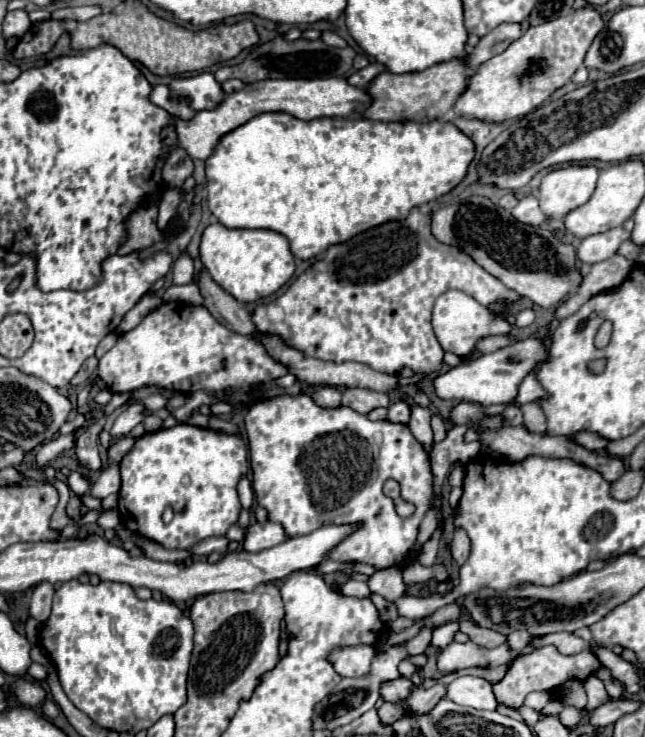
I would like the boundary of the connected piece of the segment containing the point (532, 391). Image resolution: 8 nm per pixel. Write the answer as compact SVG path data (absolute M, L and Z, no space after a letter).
M537 369L531 371L519 385L519 391L517 391L517 397L515 397L515 403L523 405L523 403L529 403L533 399L549 399L549 393L543 389L541 381L537 379Z

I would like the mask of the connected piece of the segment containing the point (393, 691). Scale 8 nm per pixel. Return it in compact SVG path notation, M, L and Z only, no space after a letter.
M399 675L397 679L393 681L385 681L381 683L381 697L383 701L391 701L391 703L397 703L397 701L405 701L409 697L409 693L413 691L413 681L405 675Z

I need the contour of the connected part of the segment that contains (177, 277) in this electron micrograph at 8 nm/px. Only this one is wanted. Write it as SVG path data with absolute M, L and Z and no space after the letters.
M185 253L175 261L173 267L173 283L175 285L187 285L193 281L193 261Z

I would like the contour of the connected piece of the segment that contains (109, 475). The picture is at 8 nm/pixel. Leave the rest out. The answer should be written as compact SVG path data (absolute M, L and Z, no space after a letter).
M111 463L109 467L105 467L105 469L101 471L99 479L97 479L97 481L93 483L93 487L91 487L91 495L93 495L93 497L105 499L107 495L119 491L119 481L117 481L117 475L119 475L119 473L117 473L115 467L117 467L117 465Z

